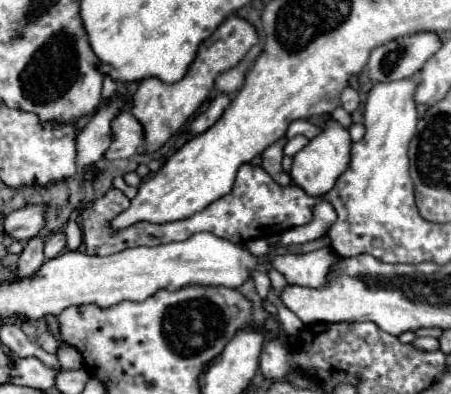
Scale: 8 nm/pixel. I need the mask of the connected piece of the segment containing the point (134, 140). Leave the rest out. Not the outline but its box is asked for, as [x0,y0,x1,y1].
[105,111,145,159]

